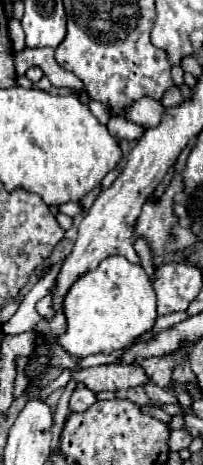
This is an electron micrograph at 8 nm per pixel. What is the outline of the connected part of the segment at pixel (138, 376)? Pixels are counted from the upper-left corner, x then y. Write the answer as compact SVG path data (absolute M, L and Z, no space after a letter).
M112 363L85 368L75 374L75 380L93 392L101 390L115 392L133 386L145 386L149 382L149 376L139 364Z

